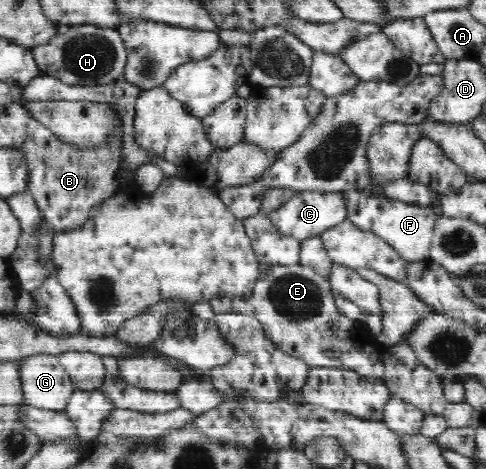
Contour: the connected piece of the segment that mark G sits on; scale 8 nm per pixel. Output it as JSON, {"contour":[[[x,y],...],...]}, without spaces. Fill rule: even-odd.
{"contour":[[[36,355],[19,360],[23,404],[63,411],[76,388],[57,355]]]}

